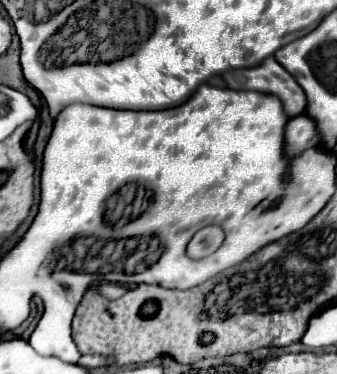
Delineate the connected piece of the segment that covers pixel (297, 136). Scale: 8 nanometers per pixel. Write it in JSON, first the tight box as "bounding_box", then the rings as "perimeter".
{"bounding_box":[285,114,321,156],"perimeter":[[[299,114],[299,118],[289,120],[285,128],[285,146],[291,156],[301,154],[303,150],[319,144],[321,144],[321,134],[313,118],[309,118],[307,114]]]}

